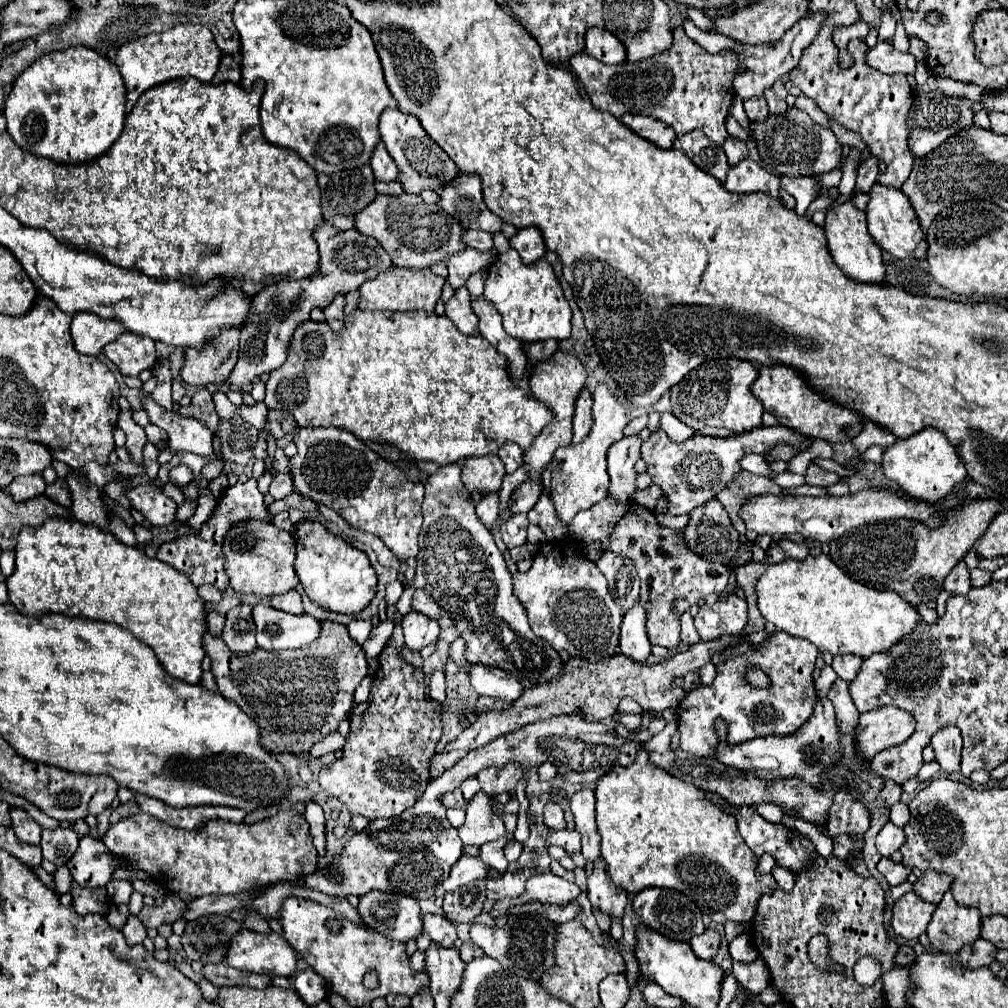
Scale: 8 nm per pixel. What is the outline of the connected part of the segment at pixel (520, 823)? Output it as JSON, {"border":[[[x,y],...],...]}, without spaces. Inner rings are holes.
{"border":[[[522,778],[518,782],[518,788],[516,788],[516,798],[520,802],[520,809],[518,812],[517,826],[514,830],[514,839],[524,844],[530,836],[529,824],[527,821],[527,811],[529,808],[529,801],[526,798],[526,778]]]}

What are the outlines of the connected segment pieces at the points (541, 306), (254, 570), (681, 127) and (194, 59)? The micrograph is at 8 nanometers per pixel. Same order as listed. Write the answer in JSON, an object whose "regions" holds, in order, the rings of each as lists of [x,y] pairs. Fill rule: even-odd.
{"regions":[[[[510,248],[506,254],[500,254],[498,264],[494,260],[494,264],[488,268],[484,298],[500,312],[504,330],[522,342],[538,342],[548,338],[560,342],[570,338],[572,310],[562,294],[552,266],[546,260],[538,260],[538,264],[526,266],[514,248]]],[[[258,520],[238,524],[238,528],[232,528],[230,536],[226,536],[224,552],[226,552],[224,568],[230,578],[230,586],[238,594],[274,596],[294,590],[300,582],[294,570],[296,540],[292,534],[278,530],[274,524],[262,524]]],[[[682,26],[674,28],[672,36],[674,42],[668,50],[642,62],[606,66],[584,52],[578,52],[570,58],[570,66],[594,108],[606,110],[616,118],[622,118],[622,114],[628,112],[652,116],[672,126],[676,134],[686,134],[698,128],[722,146],[728,136],[726,116],[734,98],[732,82],[738,74],[738,54],[734,50],[710,54],[700,44],[690,40]]],[[[178,24],[162,34],[148,34],[144,38],[126,42],[116,54],[116,66],[126,84],[126,110],[130,112],[138,100],[138,96],[162,82],[194,76],[200,82],[210,82],[214,72],[218,70],[222,52],[218,50],[212,32],[206,26]]]]}

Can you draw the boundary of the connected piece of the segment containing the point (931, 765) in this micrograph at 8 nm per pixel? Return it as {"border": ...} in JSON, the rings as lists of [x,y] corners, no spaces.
{"border":[[[932,760],[932,762],[926,762],[922,768],[920,768],[920,772],[918,772],[918,778],[920,778],[920,782],[928,782],[936,772],[940,770],[940,766],[938,766],[938,762],[936,760]]]}

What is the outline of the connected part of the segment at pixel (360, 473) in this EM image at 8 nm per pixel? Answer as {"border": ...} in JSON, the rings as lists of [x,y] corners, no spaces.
{"border":[[[300,428],[294,434],[294,444],[298,452],[290,458],[290,472],[294,488],[302,496],[336,510],[352,528],[378,536],[398,558],[418,554],[422,484],[406,480],[392,462],[382,460],[352,432],[340,428]]]}

